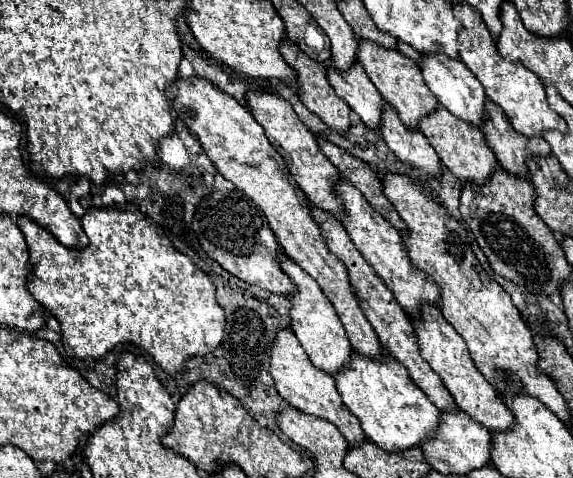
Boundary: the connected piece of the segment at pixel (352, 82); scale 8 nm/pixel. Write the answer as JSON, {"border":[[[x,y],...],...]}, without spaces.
{"border":[[[355,64],[347,72],[337,72],[333,68],[327,68],[329,82],[339,98],[343,98],[353,112],[359,114],[363,124],[371,130],[381,128],[381,116],[383,116],[383,96],[373,86],[365,70]]]}

